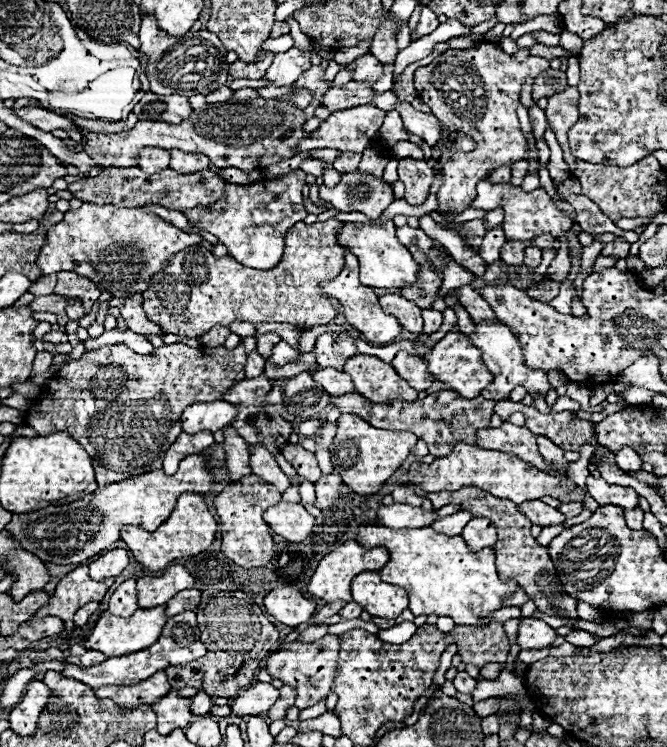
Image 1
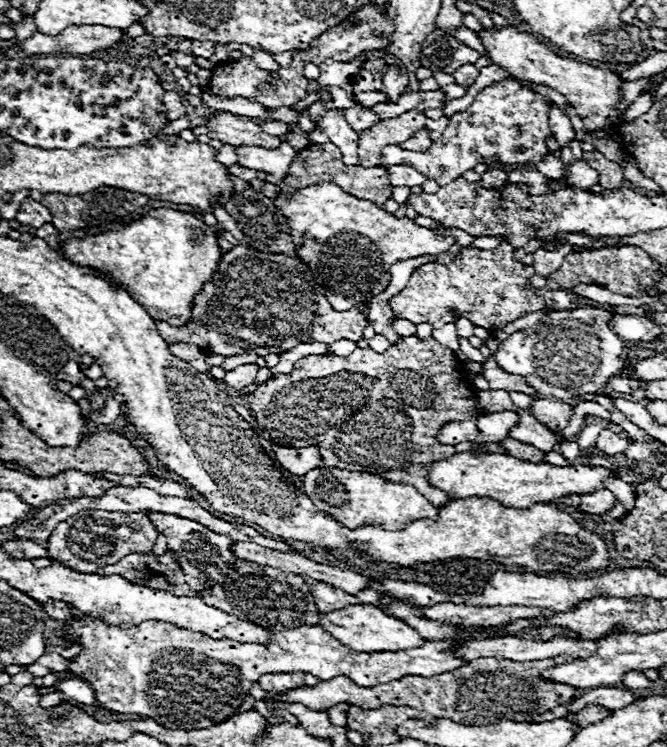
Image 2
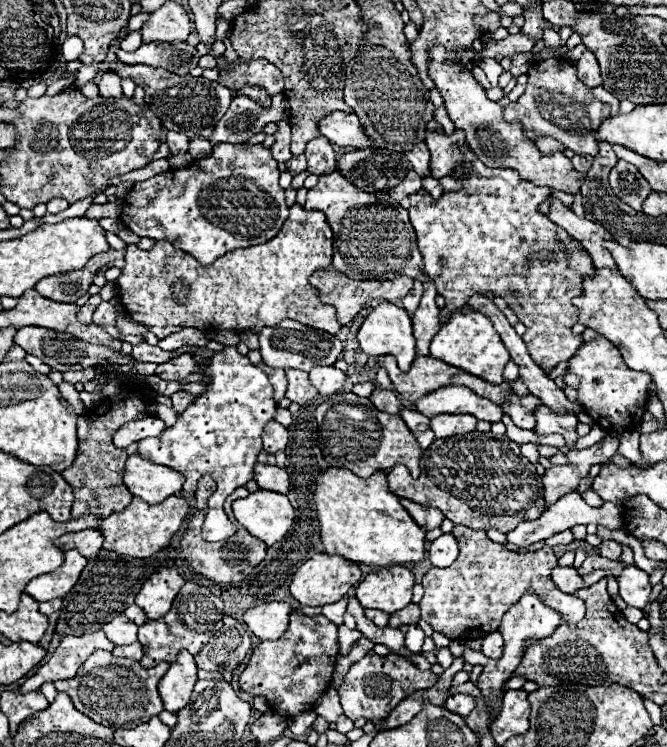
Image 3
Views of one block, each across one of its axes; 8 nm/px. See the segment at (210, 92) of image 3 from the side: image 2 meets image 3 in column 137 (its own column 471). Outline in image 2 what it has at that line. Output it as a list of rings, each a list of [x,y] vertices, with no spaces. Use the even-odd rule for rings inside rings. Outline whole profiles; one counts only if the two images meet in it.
[[[464,64],[462,68],[458,68],[458,70],[454,72],[456,84],[466,84],[466,86],[474,84],[476,76],[478,76],[478,68],[476,68],[474,64]]]

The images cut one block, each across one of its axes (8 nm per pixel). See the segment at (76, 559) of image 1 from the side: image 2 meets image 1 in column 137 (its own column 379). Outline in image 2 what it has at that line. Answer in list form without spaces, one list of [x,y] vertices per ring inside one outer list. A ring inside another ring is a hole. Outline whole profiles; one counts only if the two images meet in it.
[[[316,468],[314,472],[308,472],[302,480],[306,496],[316,504],[316,508],[322,508],[328,516],[332,516],[338,524],[354,530],[358,526],[380,526],[386,530],[402,530],[410,522],[418,518],[434,518],[438,520],[438,508],[430,504],[416,488],[408,484],[396,484],[390,480],[384,480],[376,474],[368,472],[350,472],[340,468]]]

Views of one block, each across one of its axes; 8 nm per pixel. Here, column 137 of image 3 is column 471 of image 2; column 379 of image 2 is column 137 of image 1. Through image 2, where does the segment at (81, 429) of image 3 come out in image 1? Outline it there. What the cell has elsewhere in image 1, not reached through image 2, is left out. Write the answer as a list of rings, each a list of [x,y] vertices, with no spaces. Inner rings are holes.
[[[242,342],[234,350],[226,350],[224,346],[188,348],[186,344],[168,344],[156,348],[152,356],[136,354],[126,344],[102,346],[98,350],[84,352],[78,360],[64,362],[60,372],[42,388],[38,400],[30,406],[26,422],[42,436],[50,432],[72,434],[72,438],[90,454],[96,470],[96,482],[106,486],[116,480],[162,468],[162,452],[166,452],[182,432],[180,416],[184,408],[196,402],[220,400],[234,382],[244,380],[244,364],[246,352]]]

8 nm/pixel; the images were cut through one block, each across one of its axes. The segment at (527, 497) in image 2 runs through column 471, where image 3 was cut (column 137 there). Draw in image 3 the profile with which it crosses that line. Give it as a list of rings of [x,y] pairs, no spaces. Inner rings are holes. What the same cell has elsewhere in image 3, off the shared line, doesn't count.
[[[132,454],[124,468],[124,484],[144,502],[158,504],[182,490],[184,476],[172,468],[144,460],[140,454]]]

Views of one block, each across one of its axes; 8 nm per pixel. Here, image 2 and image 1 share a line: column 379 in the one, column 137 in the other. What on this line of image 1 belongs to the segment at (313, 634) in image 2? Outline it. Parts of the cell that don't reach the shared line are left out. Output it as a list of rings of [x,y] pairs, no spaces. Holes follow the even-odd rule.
[[[188,610],[182,614],[172,616],[164,630],[162,636],[158,638],[156,644],[152,644],[146,650],[128,654],[128,656],[114,656],[114,658],[106,658],[102,664],[96,666],[74,666],[74,664],[66,664],[66,668],[62,670],[62,674],[66,678],[74,678],[80,680],[92,688],[102,688],[102,686],[130,686],[130,684],[140,684],[142,680],[150,678],[152,674],[156,674],[158,670],[166,670],[168,666],[174,664],[186,664],[190,660],[198,660],[206,654],[206,646],[200,642],[200,630],[196,624],[196,612]]]

